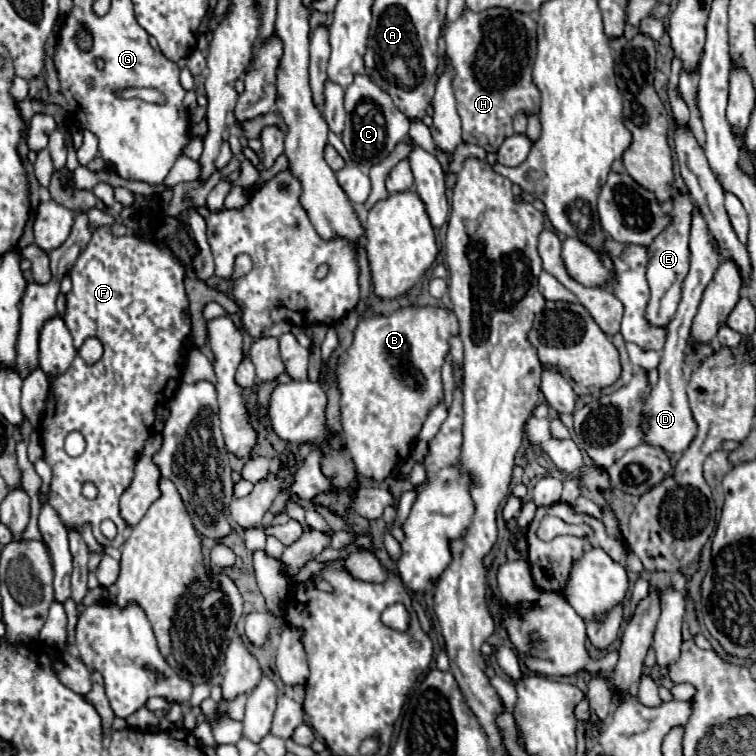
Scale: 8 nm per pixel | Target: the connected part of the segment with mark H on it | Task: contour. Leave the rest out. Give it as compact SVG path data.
M464 8L460 18L446 26L444 42L448 64L456 72L454 96L458 102L458 114L462 118L462 140L466 144L482 146L488 152L496 152L498 146L514 134L512 116L518 110L524 110L528 114L532 110L538 112L540 108L540 92L532 82L532 66L536 60L536 24L530 16L506 8L488 8L482 12Z

